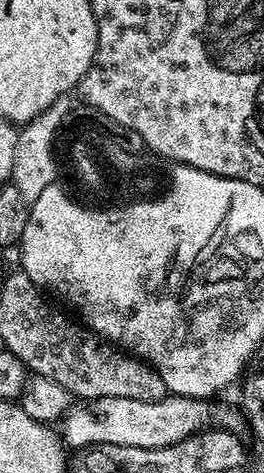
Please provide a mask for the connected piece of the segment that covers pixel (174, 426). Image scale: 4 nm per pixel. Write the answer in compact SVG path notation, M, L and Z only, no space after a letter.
M170 394L160 400L101 398L90 402L79 402L63 415L61 439L71 450L86 450L93 444L164 448L213 427L238 433L239 427L242 429L245 424L242 415L236 409L234 412L223 404L215 403L219 402L212 402L207 398Z

